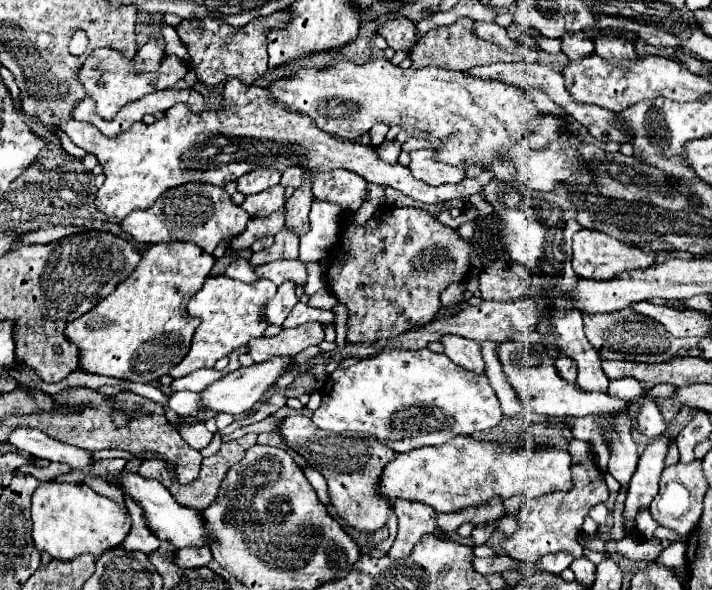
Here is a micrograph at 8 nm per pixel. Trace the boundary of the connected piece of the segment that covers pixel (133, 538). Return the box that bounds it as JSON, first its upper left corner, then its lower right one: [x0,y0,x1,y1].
[122,495,158,553]

